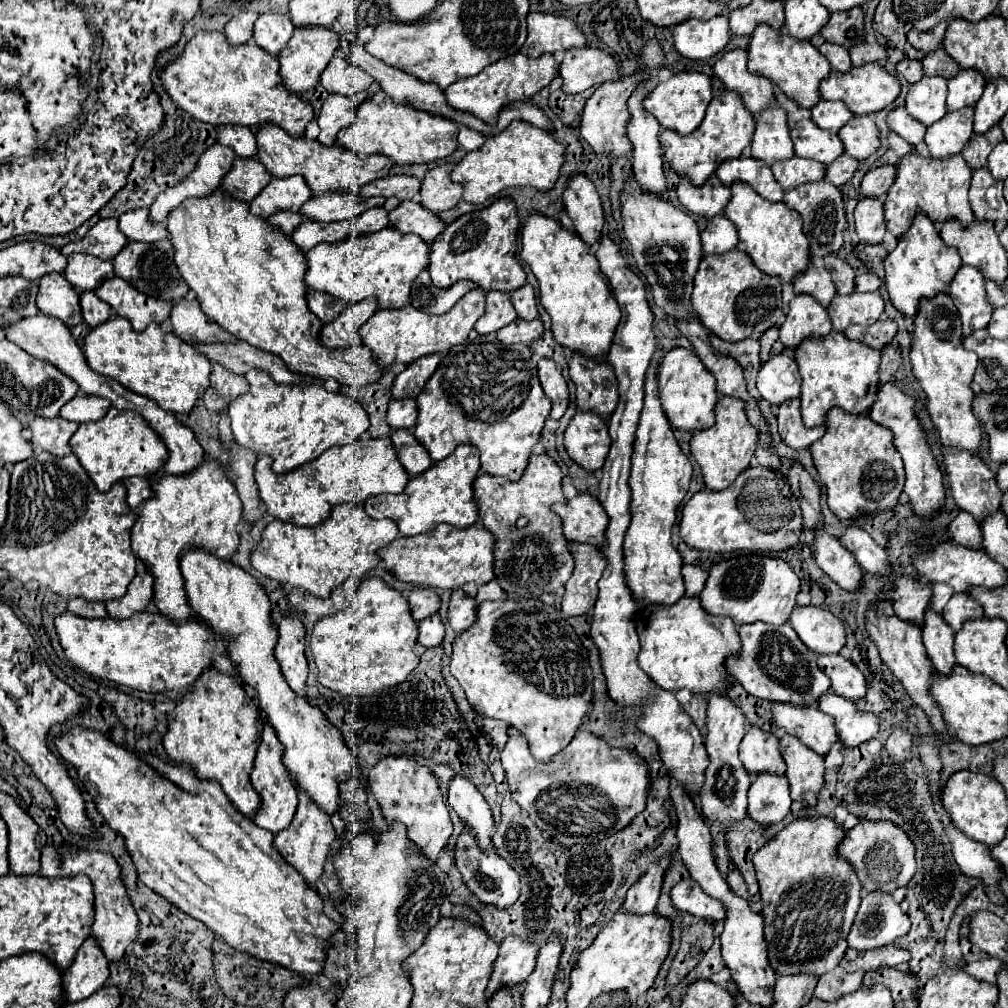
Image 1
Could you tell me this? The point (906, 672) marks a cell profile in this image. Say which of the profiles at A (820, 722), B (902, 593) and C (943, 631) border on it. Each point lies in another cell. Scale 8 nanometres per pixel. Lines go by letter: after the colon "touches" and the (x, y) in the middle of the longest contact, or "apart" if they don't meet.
A: apart
B: touches (905, 619)
C: touches (926, 650)

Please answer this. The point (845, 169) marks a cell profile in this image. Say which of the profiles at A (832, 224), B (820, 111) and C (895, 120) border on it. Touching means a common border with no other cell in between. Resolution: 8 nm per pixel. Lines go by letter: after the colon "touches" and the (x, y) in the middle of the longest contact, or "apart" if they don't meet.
A: touches (831, 182)
B: apart
C: apart

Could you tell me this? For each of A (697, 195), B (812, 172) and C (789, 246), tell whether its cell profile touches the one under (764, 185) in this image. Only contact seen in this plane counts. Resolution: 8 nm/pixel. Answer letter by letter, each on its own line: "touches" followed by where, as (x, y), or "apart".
A: touches (721, 181)
B: touches (775, 179)
C: touches (755, 191)

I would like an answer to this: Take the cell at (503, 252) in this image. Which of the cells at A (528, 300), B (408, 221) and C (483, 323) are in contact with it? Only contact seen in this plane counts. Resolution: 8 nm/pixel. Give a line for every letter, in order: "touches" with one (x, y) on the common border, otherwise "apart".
A: touches (517, 287)
B: touches (438, 234)
C: touches (498, 291)

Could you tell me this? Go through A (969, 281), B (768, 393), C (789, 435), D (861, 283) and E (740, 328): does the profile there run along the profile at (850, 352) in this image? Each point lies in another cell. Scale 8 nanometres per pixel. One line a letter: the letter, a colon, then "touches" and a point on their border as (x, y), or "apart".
A: apart
B: touches (799, 374)
C: touches (802, 418)
D: apart
E: apart

